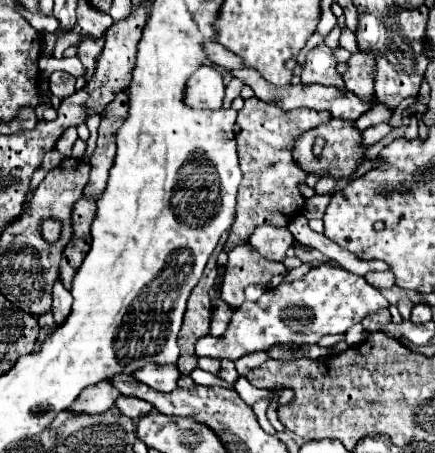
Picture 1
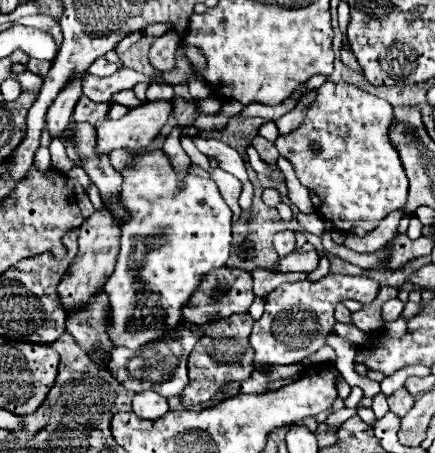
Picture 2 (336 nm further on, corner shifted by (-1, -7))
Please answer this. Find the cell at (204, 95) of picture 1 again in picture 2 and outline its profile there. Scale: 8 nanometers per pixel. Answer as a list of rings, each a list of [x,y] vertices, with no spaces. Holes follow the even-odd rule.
[[[146,102],[130,110],[124,118],[104,120],[96,126],[96,152],[98,156],[110,154],[118,148],[144,150],[158,136],[172,112],[172,102]]]

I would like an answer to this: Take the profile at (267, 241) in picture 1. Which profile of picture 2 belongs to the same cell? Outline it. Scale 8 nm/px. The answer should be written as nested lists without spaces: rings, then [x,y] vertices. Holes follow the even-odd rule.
[[[278,232],[278,234],[274,236],[274,248],[276,248],[276,252],[278,252],[280,256],[294,252],[294,246],[296,246],[294,232]]]

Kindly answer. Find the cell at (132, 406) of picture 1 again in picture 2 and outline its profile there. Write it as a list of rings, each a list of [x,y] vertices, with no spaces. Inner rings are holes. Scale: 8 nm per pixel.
[[[144,390],[134,396],[132,410],[146,420],[156,420],[168,412],[168,402],[164,396],[156,394],[154,390]]]

